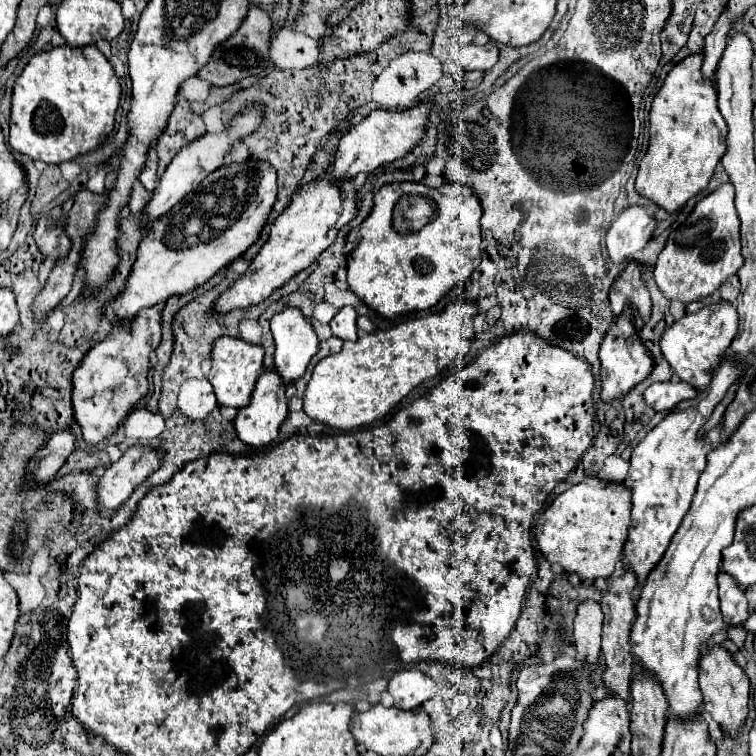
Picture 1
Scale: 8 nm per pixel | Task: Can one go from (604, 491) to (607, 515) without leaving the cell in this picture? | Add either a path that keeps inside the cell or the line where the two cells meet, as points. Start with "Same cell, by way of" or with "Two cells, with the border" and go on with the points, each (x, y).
Same cell, by way of (605, 504)

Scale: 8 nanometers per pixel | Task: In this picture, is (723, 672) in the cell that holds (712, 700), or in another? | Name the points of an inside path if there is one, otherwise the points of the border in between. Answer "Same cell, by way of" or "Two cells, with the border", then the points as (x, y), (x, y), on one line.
Same cell, by way of (709, 684)

